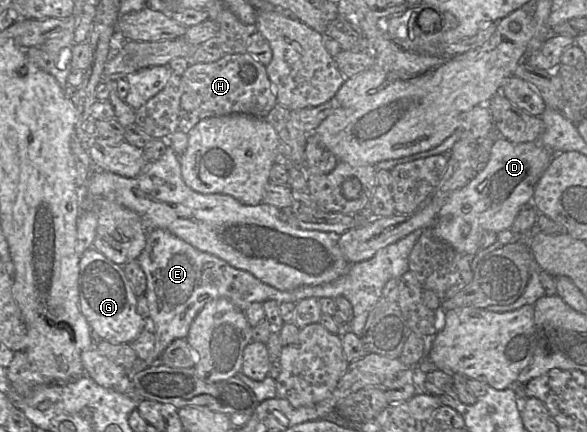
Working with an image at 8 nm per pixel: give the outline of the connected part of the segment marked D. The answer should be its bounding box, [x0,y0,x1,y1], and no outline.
[430,137,553,257]

